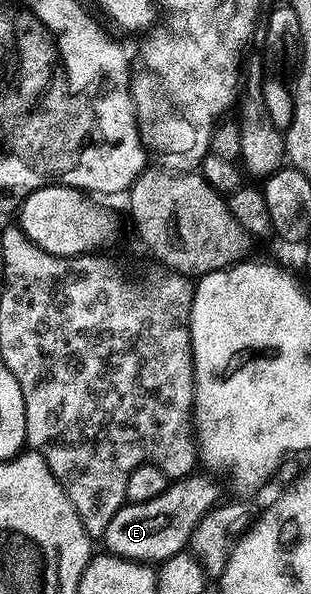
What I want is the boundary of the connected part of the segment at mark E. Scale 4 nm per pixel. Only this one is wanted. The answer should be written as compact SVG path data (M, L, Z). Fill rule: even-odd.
M192 473L186 479L174 480L165 489L165 493L161 493L161 497L153 497L153 501L124 502L123 508L103 530L101 542L107 546L104 548L110 554L148 565L158 565L184 550L190 544L191 533L197 521L221 499L219 487L215 484L218 482L206 474L199 474Z

